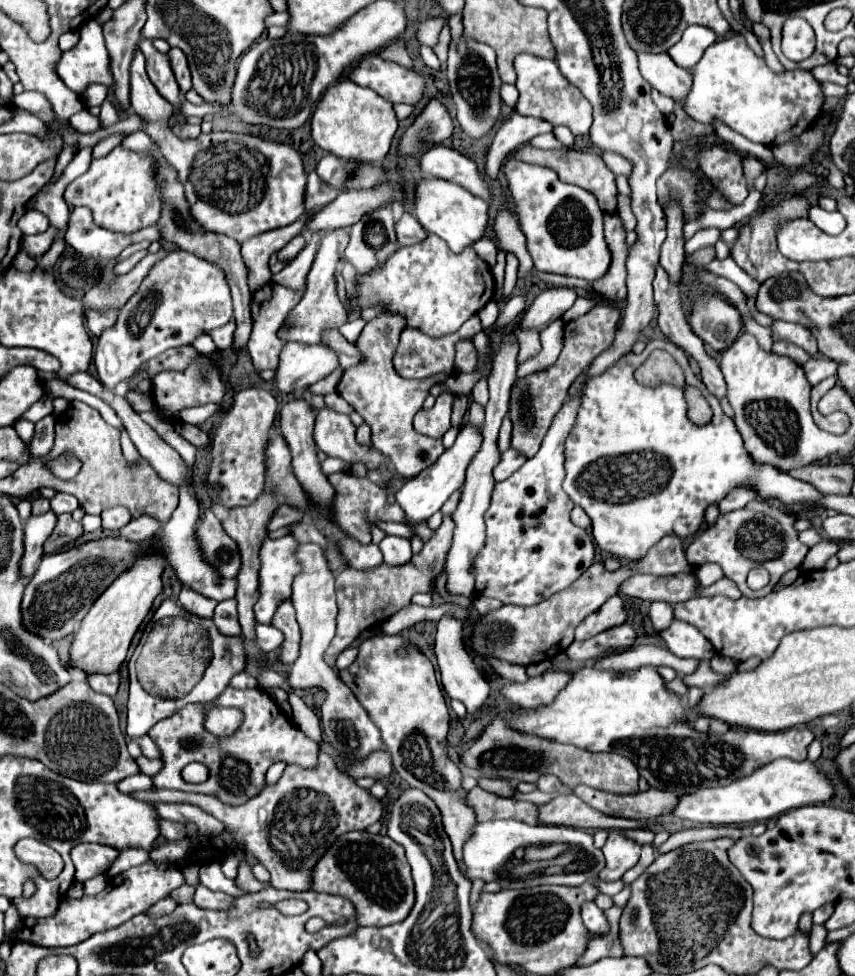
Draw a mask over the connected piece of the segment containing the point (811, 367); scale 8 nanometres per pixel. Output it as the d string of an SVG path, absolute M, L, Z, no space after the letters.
M811 358L803 370L807 374L807 380L815 386L821 380L825 380L827 376L835 376L837 374L839 364L835 364L835 360L827 360L827 358Z

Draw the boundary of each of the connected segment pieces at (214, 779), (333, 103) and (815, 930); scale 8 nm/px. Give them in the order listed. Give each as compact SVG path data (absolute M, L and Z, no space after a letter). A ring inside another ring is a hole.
M227 688L219 696L219 700L215 700L215 704L237 706L245 714L241 728L229 738L215 738L209 732L205 732L203 704L189 704L181 712L173 714L167 720L161 720L151 728L149 736L157 744L163 760L163 768L153 776L155 788L211 794L219 796L219 800L225 800L225 804L237 806L255 798L265 788L265 774L271 764L279 760L287 764L299 764L303 768L311 768L317 764L319 744L309 740L299 728L295 728L291 720L279 712L277 704L263 688L253 688L253 690ZM189 762L205 764L209 768L209 780L203 784L186 783L181 778L181 770Z
M345 78L323 94L313 112L311 128L315 144L325 152L331 152L343 160L379 164L389 152L391 140L397 130L397 118L391 102L387 102L373 90L357 86L355 82Z
M813 924L813 928L811 928L811 952L813 954L817 954L823 946L825 946L825 940L827 940L827 930L825 930L825 926L821 926L821 924Z

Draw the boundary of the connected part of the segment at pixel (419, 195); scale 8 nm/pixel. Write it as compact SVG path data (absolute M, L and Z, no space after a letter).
M425 178L417 182L415 188L415 218L429 234L443 238L453 252L463 252L481 238L489 236L489 206L481 198L473 196L459 184L449 184L447 180Z

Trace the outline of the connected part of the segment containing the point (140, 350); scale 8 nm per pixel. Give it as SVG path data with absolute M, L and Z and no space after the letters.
M185 250L169 252L123 306L117 324L99 338L93 360L101 384L107 390L113 390L121 380L131 378L139 364L169 348L191 344L197 336L227 324L231 316L231 294L221 268Z

